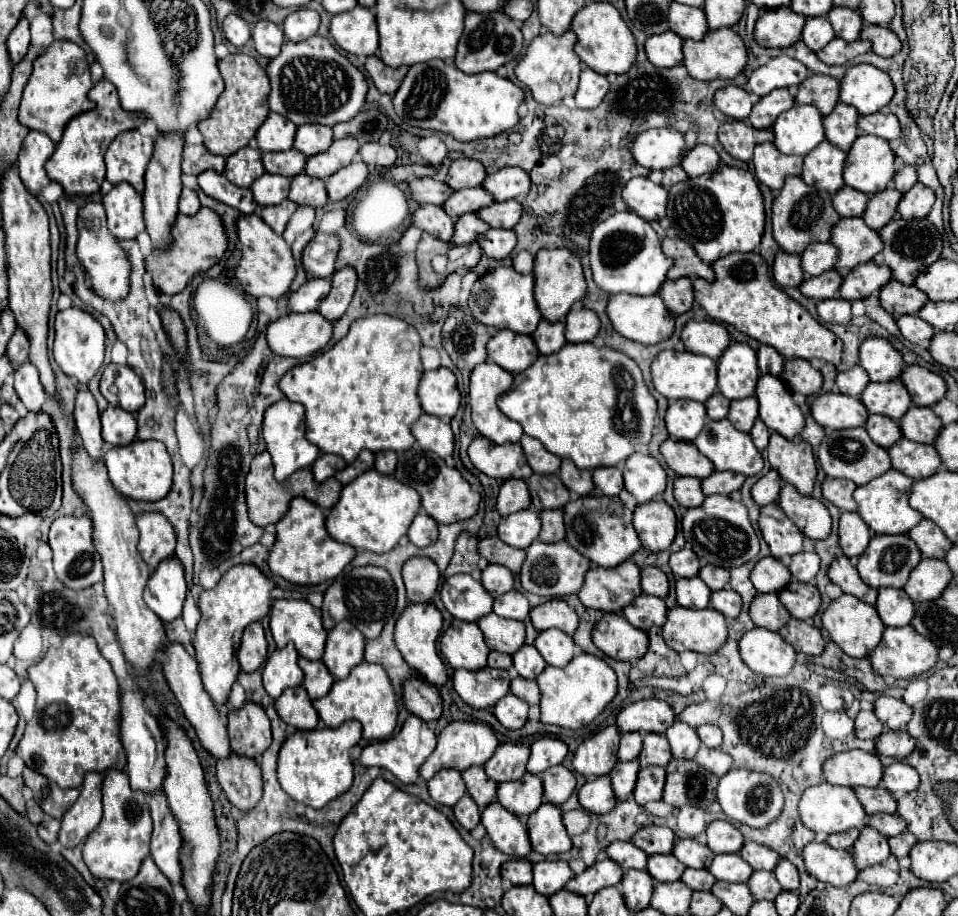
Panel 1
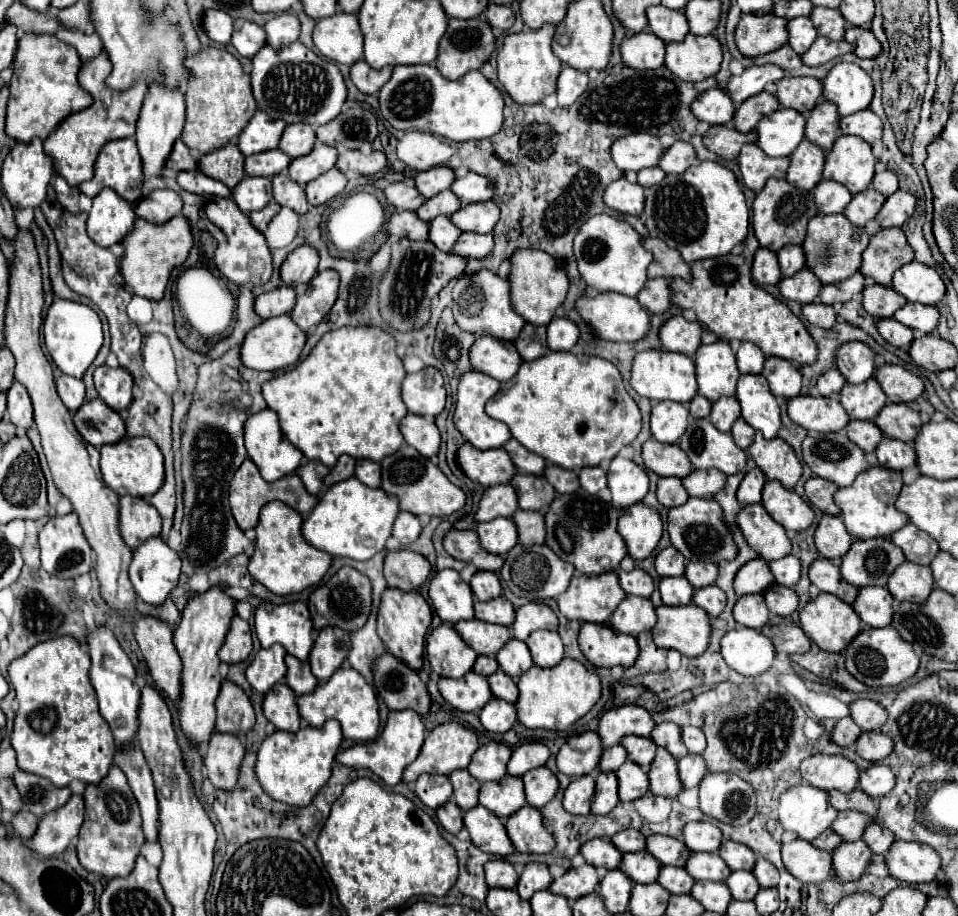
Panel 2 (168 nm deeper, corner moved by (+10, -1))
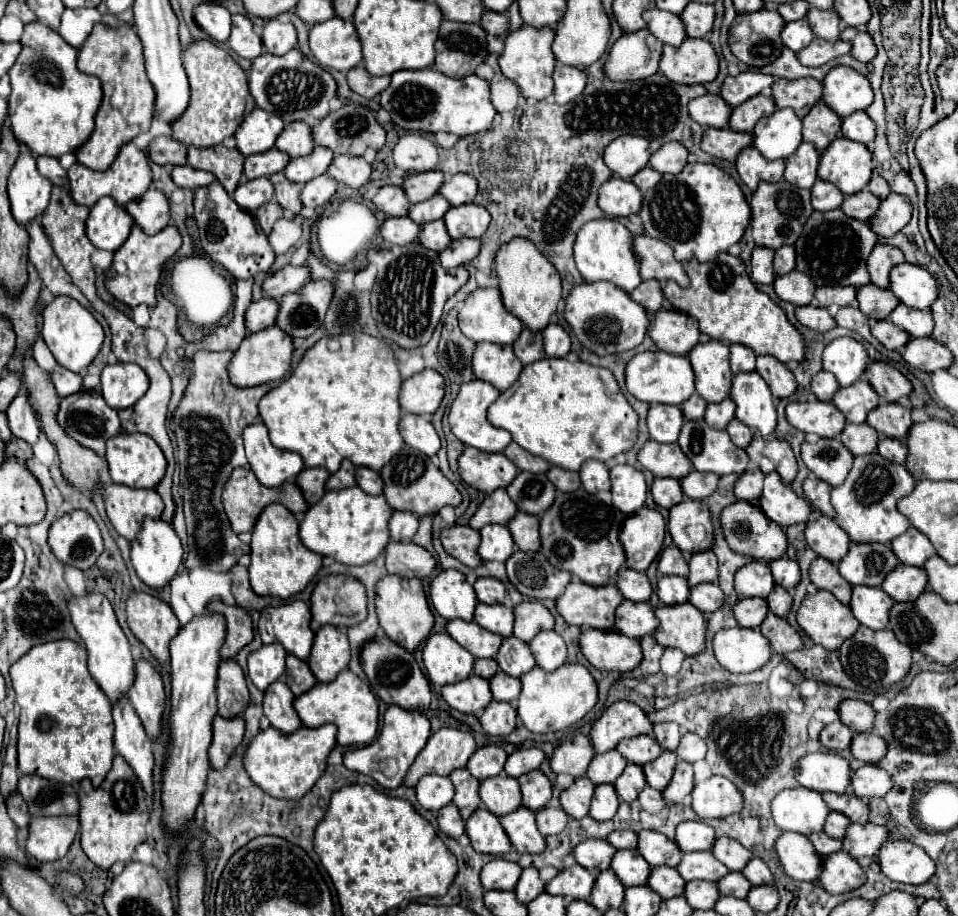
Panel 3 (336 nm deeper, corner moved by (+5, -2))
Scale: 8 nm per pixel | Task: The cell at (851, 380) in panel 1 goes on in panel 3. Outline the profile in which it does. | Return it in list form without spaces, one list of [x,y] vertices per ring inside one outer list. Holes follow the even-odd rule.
[[[820,371],[818,375],[812,377],[810,389],[812,389],[812,393],[814,393],[820,401],[830,401],[832,395],[834,395],[834,391],[838,389],[838,381],[836,381],[834,375],[830,375],[828,371]]]

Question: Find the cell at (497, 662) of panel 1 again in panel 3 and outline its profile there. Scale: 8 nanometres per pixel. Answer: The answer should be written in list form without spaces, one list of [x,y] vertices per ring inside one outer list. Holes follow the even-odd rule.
[[[476,659],[474,661],[474,673],[484,679],[490,679],[490,675],[494,675],[496,671],[498,671],[498,663],[494,659]]]

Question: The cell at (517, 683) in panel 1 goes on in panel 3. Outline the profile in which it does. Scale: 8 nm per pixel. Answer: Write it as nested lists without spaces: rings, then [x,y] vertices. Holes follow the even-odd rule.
[[[498,671],[494,677],[490,677],[490,691],[496,701],[514,703],[520,695],[520,679],[510,677],[504,671]]]

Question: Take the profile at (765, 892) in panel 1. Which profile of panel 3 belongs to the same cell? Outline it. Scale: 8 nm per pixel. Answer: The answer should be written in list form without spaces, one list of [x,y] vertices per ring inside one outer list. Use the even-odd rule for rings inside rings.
[[[728,873],[724,875],[718,883],[718,891],[720,895],[732,895],[732,897],[738,897],[738,899],[744,899],[750,891],[750,881],[746,881],[742,877],[742,873]]]

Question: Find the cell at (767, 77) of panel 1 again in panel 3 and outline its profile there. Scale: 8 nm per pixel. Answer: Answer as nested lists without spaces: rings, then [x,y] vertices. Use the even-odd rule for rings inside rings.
[[[740,73],[736,77],[726,77],[722,87],[720,87],[720,97],[730,105],[736,107],[740,103],[744,103],[746,99],[762,93],[762,89],[770,87],[774,83],[772,75],[764,75],[764,73]]]

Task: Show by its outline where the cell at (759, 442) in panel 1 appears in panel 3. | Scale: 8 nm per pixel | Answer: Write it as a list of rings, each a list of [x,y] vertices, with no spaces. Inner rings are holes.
[[[732,419],[732,421],[728,423],[726,433],[730,435],[732,443],[734,443],[736,447],[742,447],[742,449],[746,449],[746,447],[750,445],[750,441],[752,441],[752,431],[750,431],[744,423],[738,423],[738,419]]]

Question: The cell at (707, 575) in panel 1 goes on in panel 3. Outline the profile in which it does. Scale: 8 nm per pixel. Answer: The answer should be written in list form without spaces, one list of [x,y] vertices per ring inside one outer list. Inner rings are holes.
[[[700,551],[688,557],[690,575],[688,585],[694,587],[698,583],[718,583],[718,559],[712,551]]]

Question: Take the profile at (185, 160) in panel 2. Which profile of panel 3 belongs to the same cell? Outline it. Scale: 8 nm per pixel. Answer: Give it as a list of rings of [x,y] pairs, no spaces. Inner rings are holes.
[[[156,137],[148,147],[148,155],[158,165],[184,165],[186,163],[186,145],[174,137]]]

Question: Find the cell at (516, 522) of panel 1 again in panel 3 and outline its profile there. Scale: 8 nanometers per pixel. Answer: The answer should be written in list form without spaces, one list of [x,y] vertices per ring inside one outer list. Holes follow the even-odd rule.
[[[486,525],[480,529],[482,543],[478,547],[478,555],[484,563],[488,561],[506,561],[514,551],[514,541],[510,539],[510,531],[506,525]]]

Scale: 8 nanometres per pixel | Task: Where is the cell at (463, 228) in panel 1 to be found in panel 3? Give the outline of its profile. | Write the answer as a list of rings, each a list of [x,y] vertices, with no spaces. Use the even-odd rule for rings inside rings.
[[[438,219],[438,221],[432,221],[428,225],[424,225],[418,233],[418,241],[426,247],[426,249],[432,249],[432,251],[444,251],[448,247],[448,243],[452,241],[446,227],[444,227],[444,221]]]

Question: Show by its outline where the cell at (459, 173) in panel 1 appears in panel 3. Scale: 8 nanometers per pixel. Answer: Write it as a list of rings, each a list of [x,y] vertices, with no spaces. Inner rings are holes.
[[[426,171],[426,173],[414,173],[408,175],[402,183],[402,189],[406,193],[406,197],[410,199],[410,203],[420,203],[424,199],[430,199],[438,187],[444,181],[444,173],[442,171]]]

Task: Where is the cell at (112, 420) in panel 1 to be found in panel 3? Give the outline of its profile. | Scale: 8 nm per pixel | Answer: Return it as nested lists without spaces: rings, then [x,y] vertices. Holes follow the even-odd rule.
[[[78,391],[74,395],[68,395],[68,397],[62,397],[60,399],[60,409],[56,413],[56,419],[58,419],[58,425],[74,439],[78,441],[82,447],[88,447],[92,451],[96,451],[96,455],[104,457],[104,449],[106,449],[106,441],[112,437],[112,435],[118,435],[120,433],[120,419],[118,419],[118,413],[116,409],[112,409],[102,393],[98,391]]]

